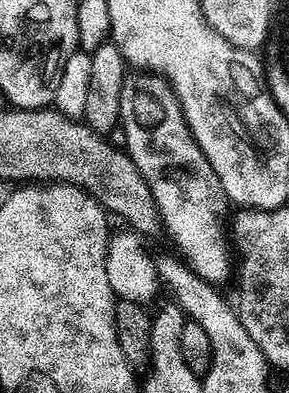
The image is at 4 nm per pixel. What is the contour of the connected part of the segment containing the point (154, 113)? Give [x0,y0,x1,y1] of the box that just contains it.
[118,74,233,304]

